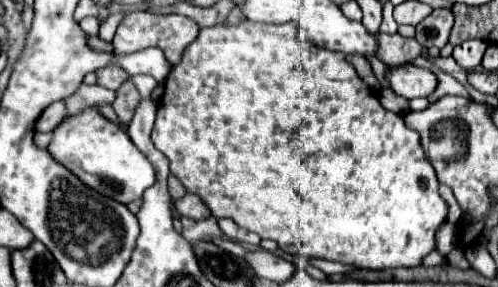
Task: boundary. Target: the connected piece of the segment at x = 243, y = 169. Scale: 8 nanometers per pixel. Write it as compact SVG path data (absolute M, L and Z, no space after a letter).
M242 20L240 24L216 24L202 28L198 38L186 46L182 60L172 66L166 82L162 102L158 104L158 116L152 130L154 146L170 160L170 174L176 176L188 192L200 196L210 208L214 218L232 218L238 226L278 242L284 252L300 254L308 258L336 260L354 264L358 268L398 268L420 266L422 258L434 250L434 232L446 220L448 206L438 194L438 180L432 164L426 160L420 134L404 124L404 116L386 110L380 104L378 94L366 86L356 74L354 66L346 60L346 54L318 48L304 40L294 22L286 24L262 24Z

